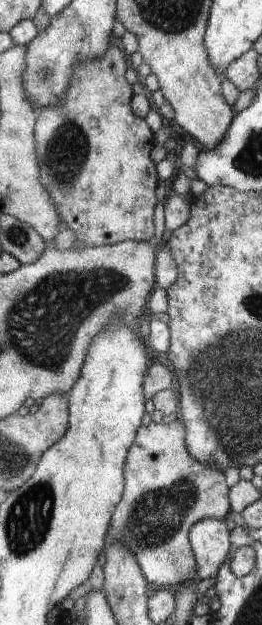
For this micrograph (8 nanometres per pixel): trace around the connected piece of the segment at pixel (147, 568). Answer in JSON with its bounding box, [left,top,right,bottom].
[108,419,232,590]

